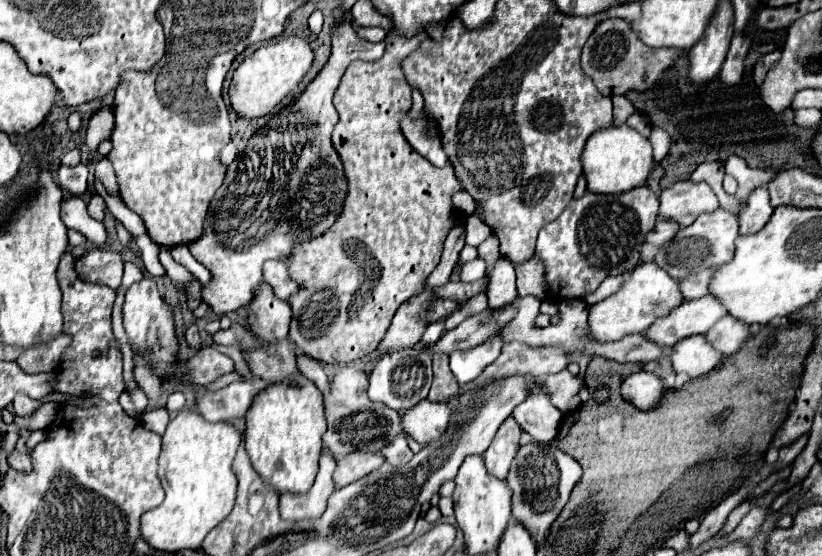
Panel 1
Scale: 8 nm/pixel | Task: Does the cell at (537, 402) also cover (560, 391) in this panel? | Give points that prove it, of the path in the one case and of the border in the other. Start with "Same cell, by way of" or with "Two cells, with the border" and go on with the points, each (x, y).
Two cells, with the border (542, 388), (550, 395), (553, 405), (557, 407), (557, 409), (559, 409), (559, 411), (561, 411), (561, 413), (563, 413), (564, 416)

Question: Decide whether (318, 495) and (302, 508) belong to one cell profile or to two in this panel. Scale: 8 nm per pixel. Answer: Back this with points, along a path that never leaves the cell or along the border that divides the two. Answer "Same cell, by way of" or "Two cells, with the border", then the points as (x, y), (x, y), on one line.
Same cell, by way of (310, 504)

